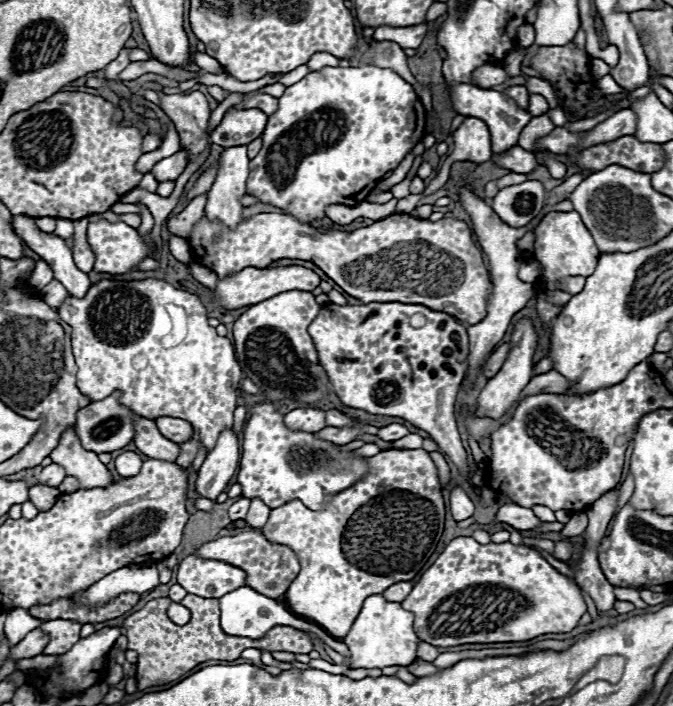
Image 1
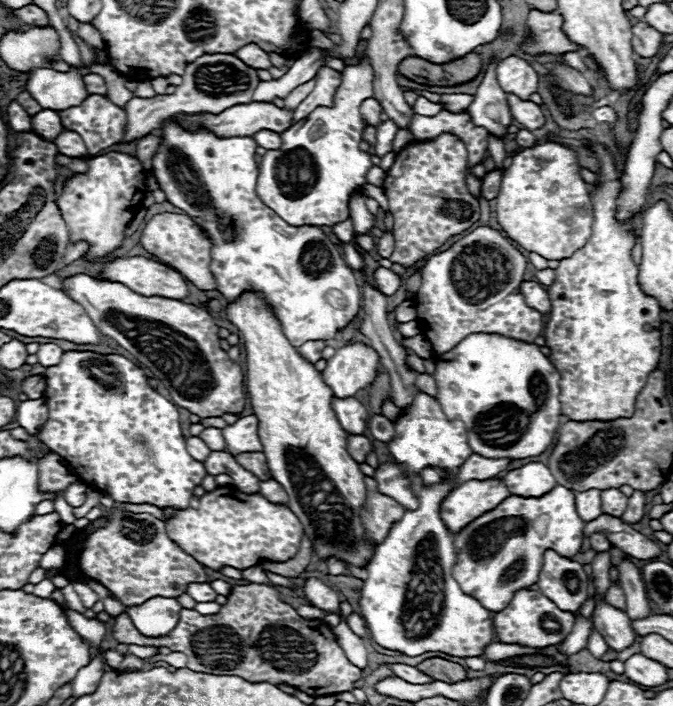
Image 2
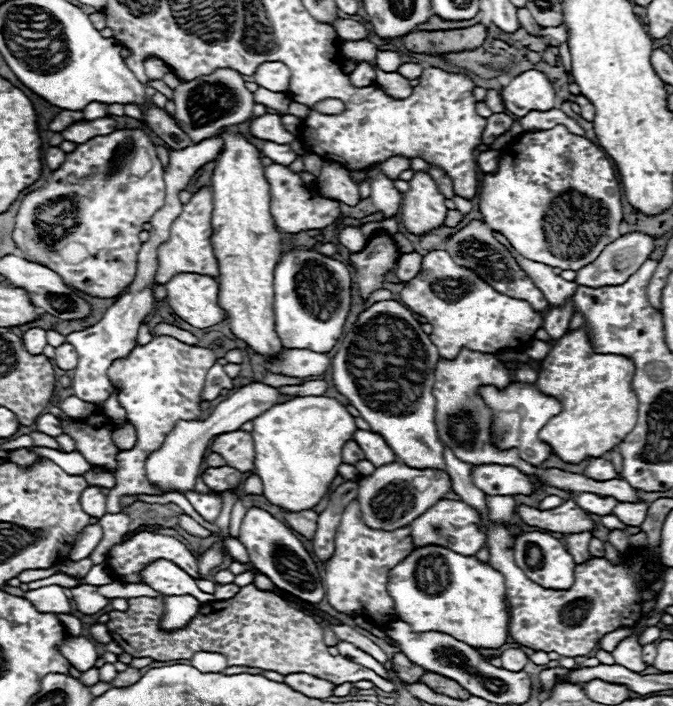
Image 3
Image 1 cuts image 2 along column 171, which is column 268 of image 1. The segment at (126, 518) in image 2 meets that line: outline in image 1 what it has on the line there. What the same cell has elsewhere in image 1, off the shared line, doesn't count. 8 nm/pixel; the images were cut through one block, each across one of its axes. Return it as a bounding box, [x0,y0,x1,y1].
[196,528,300,598]

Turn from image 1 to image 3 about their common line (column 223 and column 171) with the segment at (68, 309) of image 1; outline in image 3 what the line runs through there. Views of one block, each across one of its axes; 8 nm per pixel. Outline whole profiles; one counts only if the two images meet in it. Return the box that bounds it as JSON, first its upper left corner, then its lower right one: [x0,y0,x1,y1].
[108,336,216,496]

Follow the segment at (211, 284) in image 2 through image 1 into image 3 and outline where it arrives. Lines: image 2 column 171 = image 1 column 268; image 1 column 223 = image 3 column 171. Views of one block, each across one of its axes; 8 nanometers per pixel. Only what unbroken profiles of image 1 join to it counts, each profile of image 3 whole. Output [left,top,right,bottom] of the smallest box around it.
[156,186,220,284]

